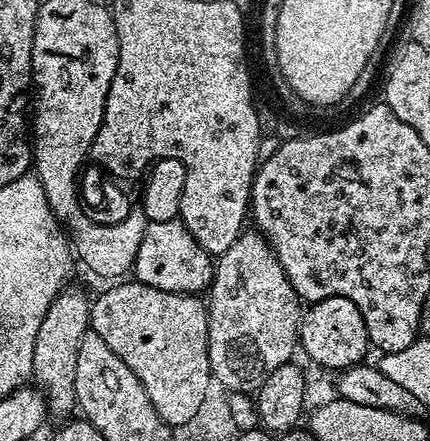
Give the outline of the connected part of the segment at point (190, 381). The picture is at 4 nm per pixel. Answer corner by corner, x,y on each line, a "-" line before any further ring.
135,279
113,284
100,298
92,301
91,332
98,334
138,375
146,395
167,425
189,422
197,414
206,393
214,388
208,354
208,307
190,293
158,291

